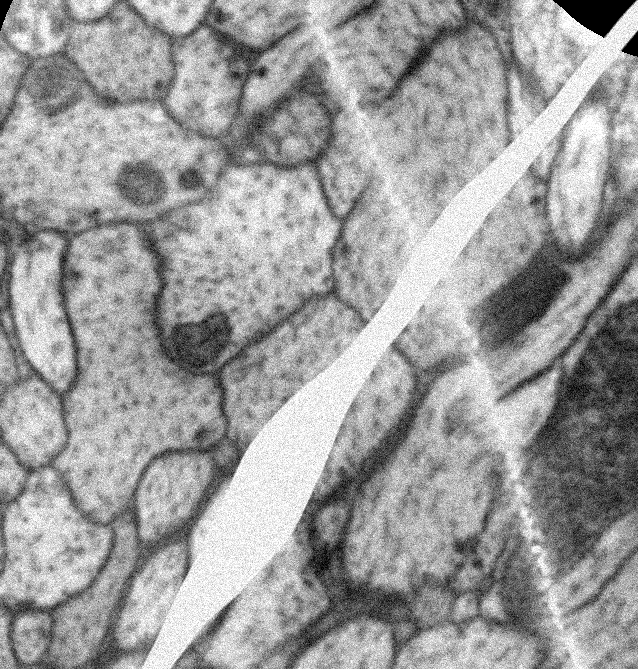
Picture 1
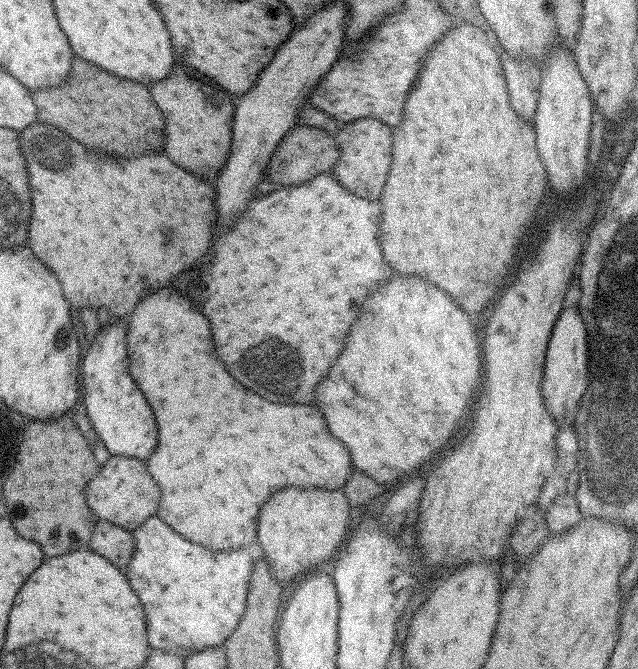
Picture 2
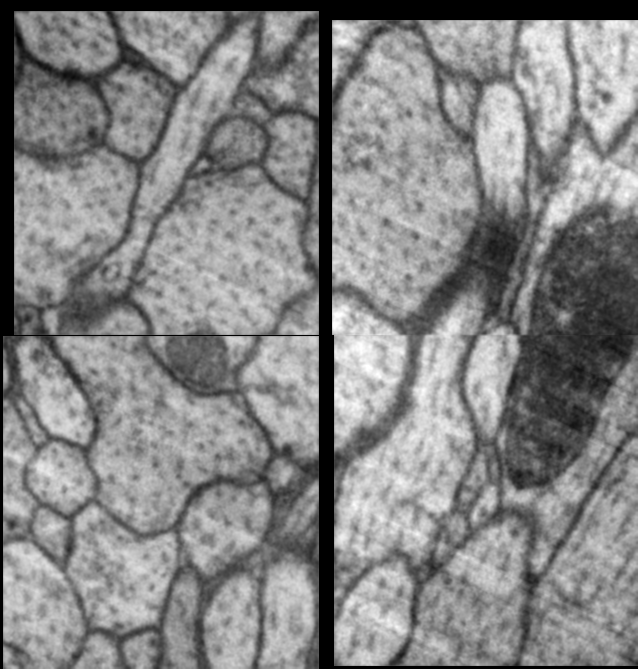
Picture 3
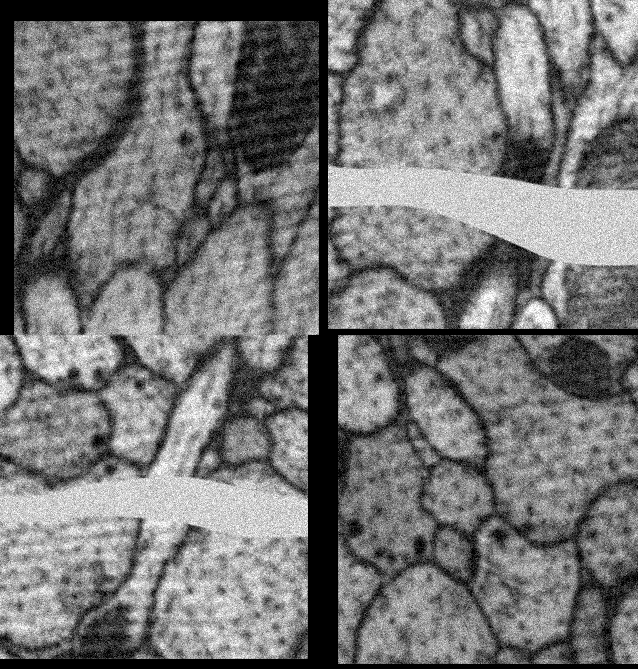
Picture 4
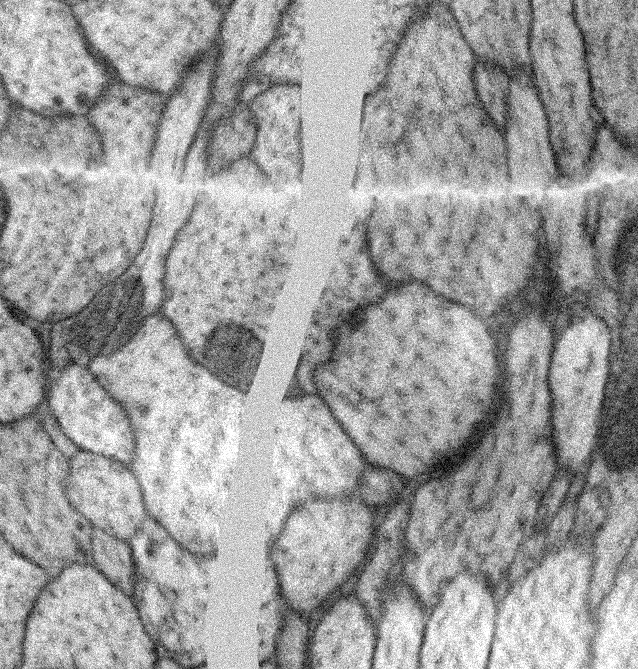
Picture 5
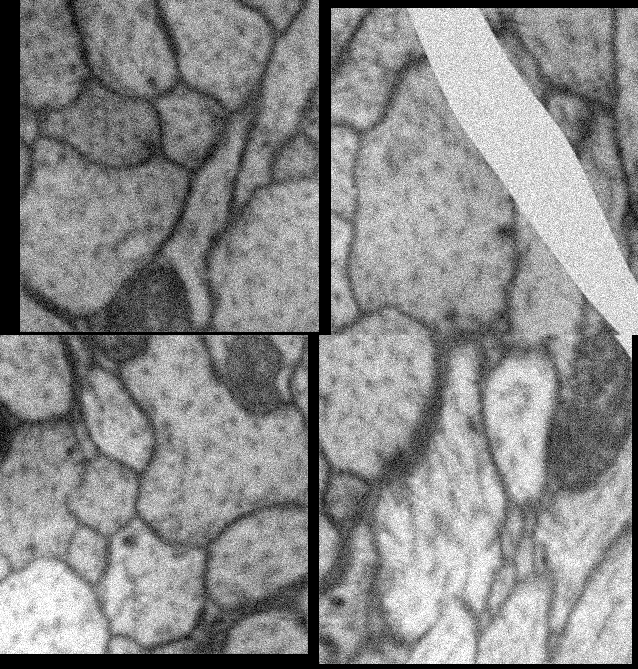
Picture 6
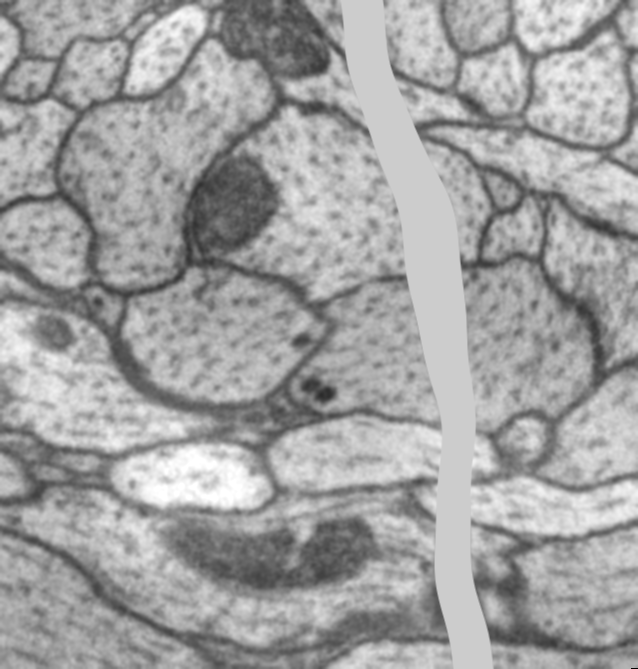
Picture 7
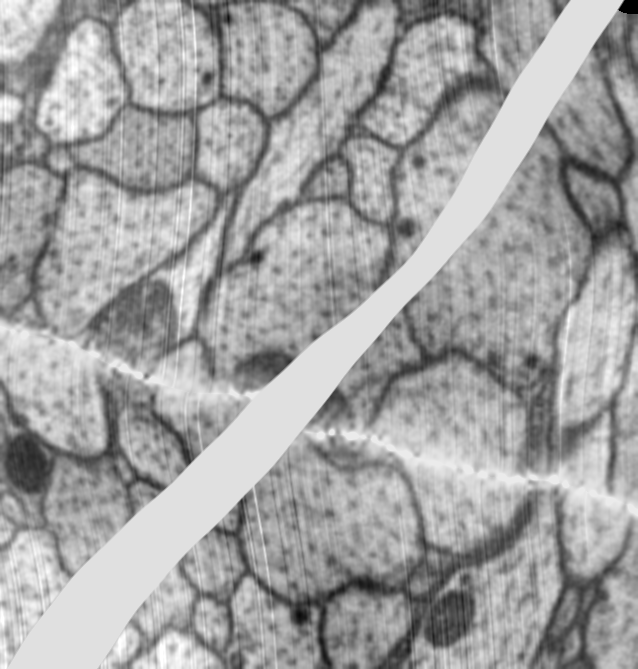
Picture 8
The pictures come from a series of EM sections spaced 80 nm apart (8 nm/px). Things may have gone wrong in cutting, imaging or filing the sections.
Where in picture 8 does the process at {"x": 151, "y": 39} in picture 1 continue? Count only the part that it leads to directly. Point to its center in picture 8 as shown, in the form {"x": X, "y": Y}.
{"x": 168, "y": 142}

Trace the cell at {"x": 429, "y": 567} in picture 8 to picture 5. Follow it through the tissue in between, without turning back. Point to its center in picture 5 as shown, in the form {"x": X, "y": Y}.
{"x": 381, "y": 486}

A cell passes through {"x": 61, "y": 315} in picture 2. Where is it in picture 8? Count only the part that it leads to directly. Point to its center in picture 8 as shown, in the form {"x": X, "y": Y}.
{"x": 51, "y": 377}

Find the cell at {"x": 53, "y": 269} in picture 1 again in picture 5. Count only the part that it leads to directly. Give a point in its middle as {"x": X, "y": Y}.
{"x": 88, "y": 416}

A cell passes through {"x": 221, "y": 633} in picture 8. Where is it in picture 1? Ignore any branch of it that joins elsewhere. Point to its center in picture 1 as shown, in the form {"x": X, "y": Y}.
{"x": 5, "y": 473}

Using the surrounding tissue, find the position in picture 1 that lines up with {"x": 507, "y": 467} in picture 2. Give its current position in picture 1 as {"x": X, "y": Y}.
{"x": 419, "y": 548}

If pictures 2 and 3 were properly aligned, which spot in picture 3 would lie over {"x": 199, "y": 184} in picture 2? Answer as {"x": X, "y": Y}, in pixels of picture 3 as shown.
{"x": 130, "y": 163}

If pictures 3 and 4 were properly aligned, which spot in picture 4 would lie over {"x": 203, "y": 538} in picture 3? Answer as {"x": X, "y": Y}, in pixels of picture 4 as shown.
{"x": 602, "y": 542}

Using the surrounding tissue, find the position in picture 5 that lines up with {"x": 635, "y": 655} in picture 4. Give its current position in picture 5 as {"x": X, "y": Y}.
{"x": 338, "y": 657}

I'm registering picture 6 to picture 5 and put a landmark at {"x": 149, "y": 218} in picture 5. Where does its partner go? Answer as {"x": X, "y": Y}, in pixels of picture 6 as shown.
{"x": 181, "y": 207}

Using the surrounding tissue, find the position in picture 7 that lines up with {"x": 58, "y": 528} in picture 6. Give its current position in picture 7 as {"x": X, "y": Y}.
{"x": 56, "y": 36}

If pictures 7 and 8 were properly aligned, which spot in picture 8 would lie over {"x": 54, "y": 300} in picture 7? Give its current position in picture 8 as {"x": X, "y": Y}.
{"x": 419, "y": 616}

